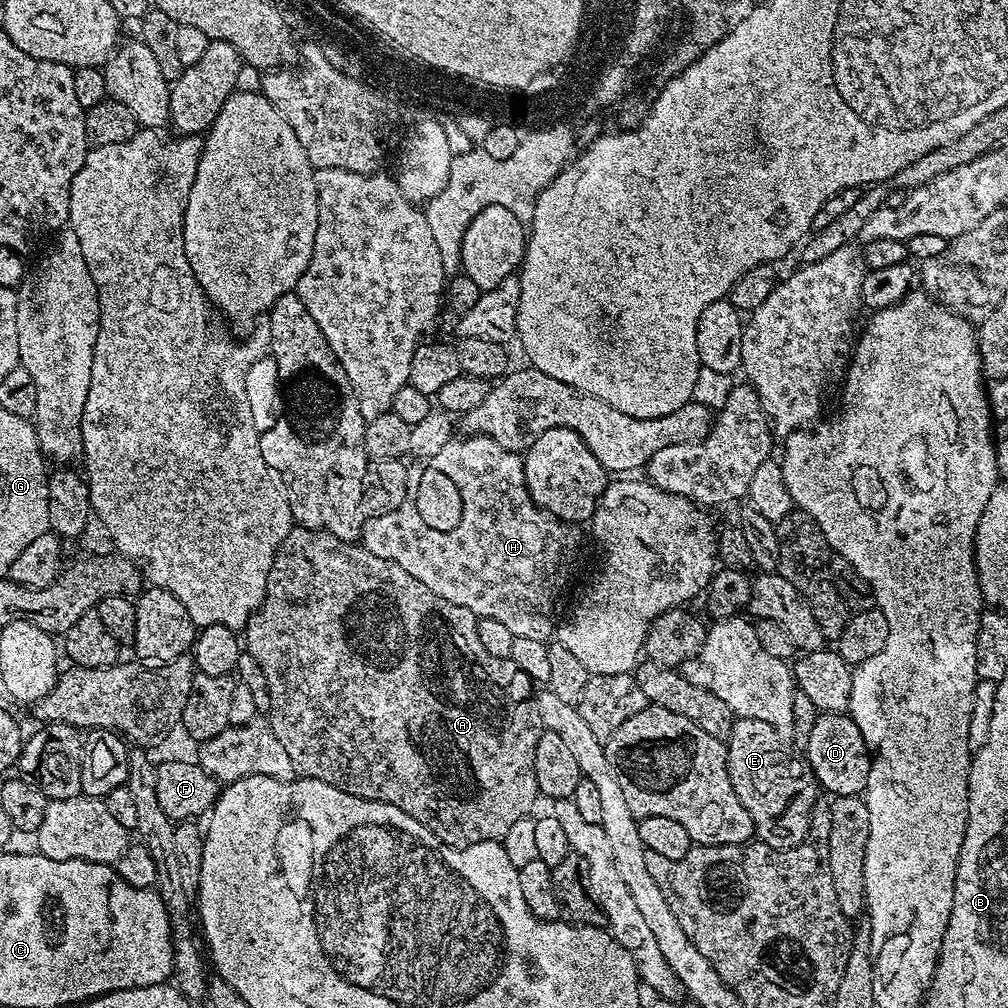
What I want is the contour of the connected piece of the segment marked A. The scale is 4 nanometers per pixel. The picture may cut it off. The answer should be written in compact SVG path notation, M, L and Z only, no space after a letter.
M292 527L276 551L260 609L252 615L242 636L246 641L246 651L255 658L258 666L262 666L266 686L270 686L266 719L274 734L278 734L278 742L282 742L286 754L290 754L290 762L294 762L297 773L309 780L326 782L363 800L398 806L398 810L422 822L422 826L429 828L441 844L449 844L451 848L465 848L487 840L503 841L503 836L538 801L540 787L534 774L534 750L538 750L542 729L533 699L534 681L518 670L511 658L503 660L494 658L494 654L486 654L478 638L477 619L474 613L466 610L466 606L458 606L434 594L430 586L418 582L414 574L406 574L402 566L386 558L378 558L378 554L370 554L363 543L334 538L334 534L313 528Z

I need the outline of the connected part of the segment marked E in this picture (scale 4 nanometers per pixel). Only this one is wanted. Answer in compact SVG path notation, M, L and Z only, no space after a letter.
M745 716L733 719L732 729L726 741L728 750L728 773L730 786L734 786L734 794L738 794L738 802L746 806L750 818L754 822L754 836L757 841L771 848L793 848L809 839L812 827L812 811L818 799L816 775L813 774L807 759L791 756L784 749L785 741L766 722L758 722L758 718Z

